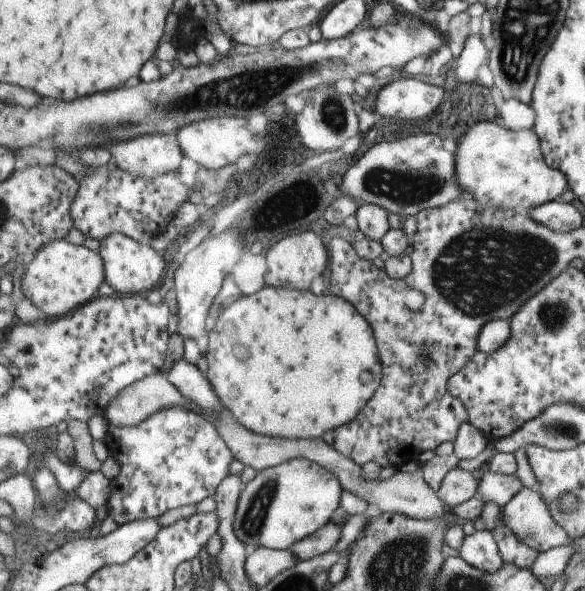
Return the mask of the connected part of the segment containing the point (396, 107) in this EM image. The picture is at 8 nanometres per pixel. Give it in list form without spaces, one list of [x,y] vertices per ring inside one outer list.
[[[418,77],[401,78],[378,89],[374,104],[378,119],[423,119],[436,111],[445,96],[445,89],[426,83]]]

